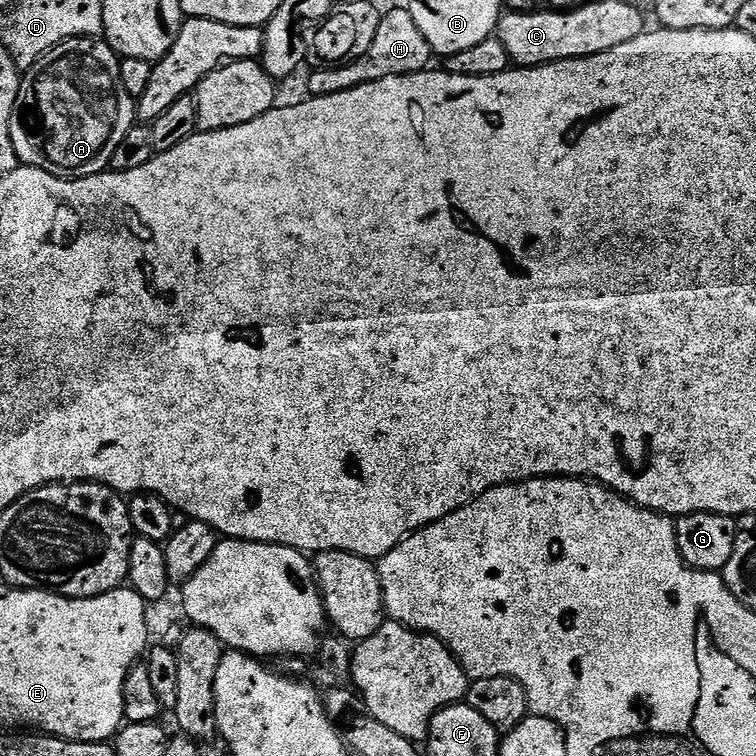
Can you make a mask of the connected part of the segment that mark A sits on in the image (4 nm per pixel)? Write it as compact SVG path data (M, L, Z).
M85 38L68 40L56 48L45 53L43 57L28 71L23 73L20 82L20 93L18 94L18 106L14 110L14 122L10 122L10 138L14 138L14 150L18 150L18 158L21 165L30 168L41 168L55 176L66 176L75 178L78 176L93 176L105 171L111 165L114 158L114 150L122 143L122 138L137 123L136 100L130 94L126 94L126 86L122 86L122 74L120 73L121 57L107 42L100 38Z

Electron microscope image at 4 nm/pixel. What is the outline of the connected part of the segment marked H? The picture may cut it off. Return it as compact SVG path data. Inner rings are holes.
M407 7L392 8L381 15L374 42L370 42L370 50L366 50L362 58L349 64L317 67L316 73L308 80L309 93L312 96L329 96L342 90L350 90L354 86L362 86L366 82L423 72L431 65L428 64L431 60L434 60L434 53L430 42L426 42L422 30L418 30L418 25L414 23Z

